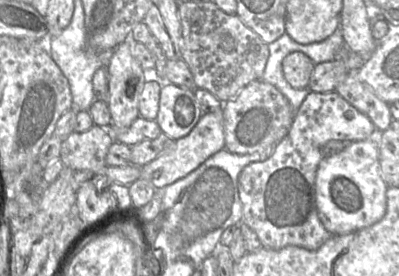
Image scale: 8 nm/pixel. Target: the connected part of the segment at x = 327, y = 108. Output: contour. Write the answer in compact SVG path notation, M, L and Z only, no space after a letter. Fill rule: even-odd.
M310 91L295 113L289 132L277 144L273 154L262 162L248 164L238 178L239 197L243 205L242 221L255 231L262 247L281 249L298 246L307 250L321 247L332 236L319 218L315 192L316 172L324 158L325 144L330 140L361 141L375 138L379 132L368 116L357 110L337 91Z

